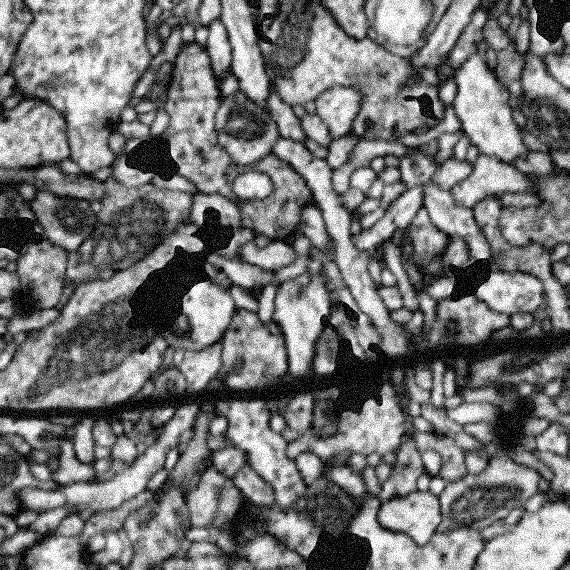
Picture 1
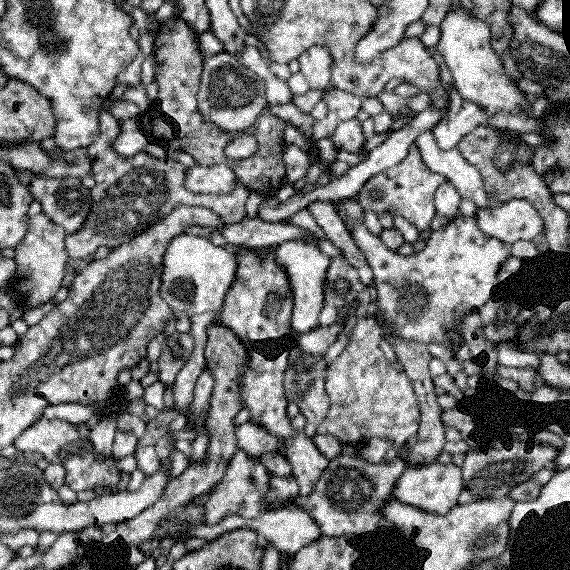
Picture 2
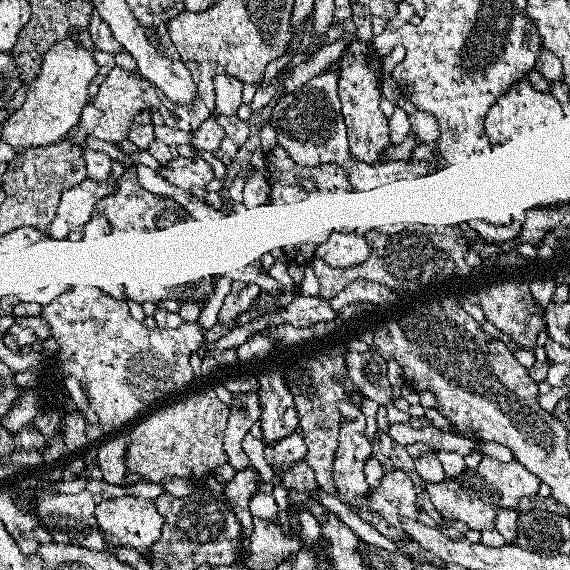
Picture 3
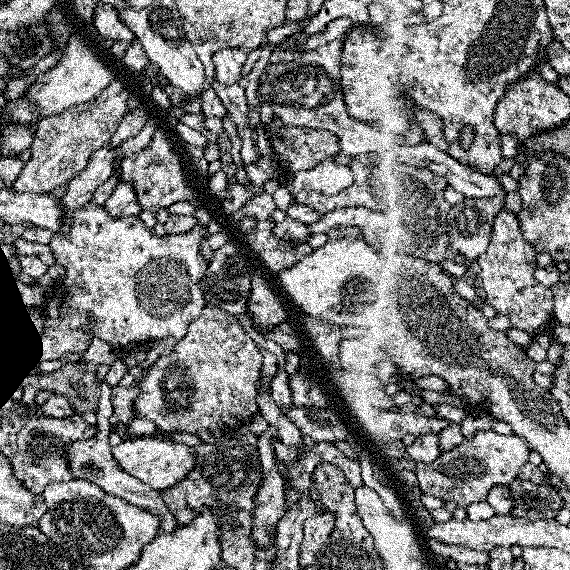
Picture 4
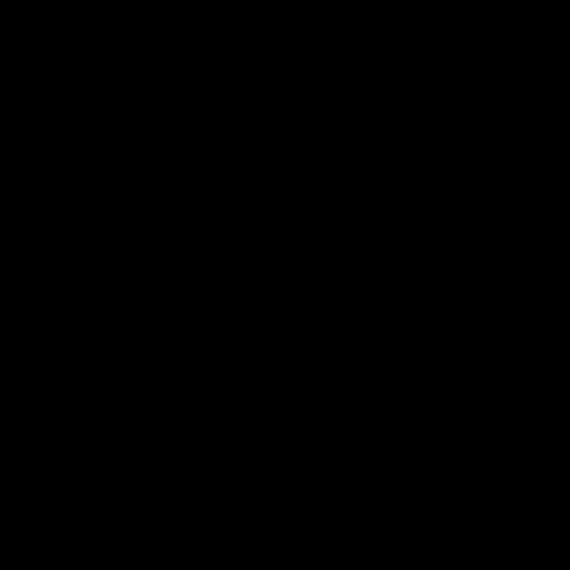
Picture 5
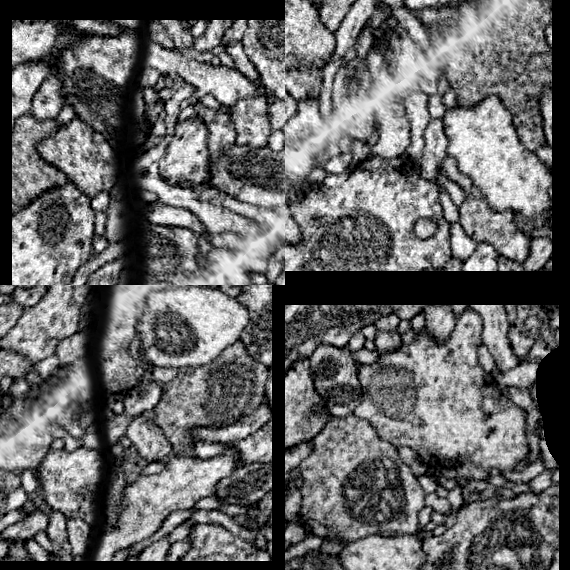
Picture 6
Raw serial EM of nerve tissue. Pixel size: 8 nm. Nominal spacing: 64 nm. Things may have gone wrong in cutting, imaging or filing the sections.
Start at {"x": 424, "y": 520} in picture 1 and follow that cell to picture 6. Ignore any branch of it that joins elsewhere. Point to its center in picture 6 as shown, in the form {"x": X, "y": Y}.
{"x": 393, "y": 560}

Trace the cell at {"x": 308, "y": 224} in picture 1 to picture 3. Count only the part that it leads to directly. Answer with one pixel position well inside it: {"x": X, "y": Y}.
{"x": 256, "y": 193}

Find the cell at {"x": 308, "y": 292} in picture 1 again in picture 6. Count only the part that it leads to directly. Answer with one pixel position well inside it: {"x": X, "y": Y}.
{"x": 296, "y": 412}

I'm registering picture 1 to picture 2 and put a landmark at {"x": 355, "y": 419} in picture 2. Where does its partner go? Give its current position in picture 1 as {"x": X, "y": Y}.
{"x": 338, "y": 435}

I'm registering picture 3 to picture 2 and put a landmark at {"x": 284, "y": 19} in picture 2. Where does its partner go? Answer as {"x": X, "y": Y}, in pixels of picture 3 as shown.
{"x": 255, "y": 45}

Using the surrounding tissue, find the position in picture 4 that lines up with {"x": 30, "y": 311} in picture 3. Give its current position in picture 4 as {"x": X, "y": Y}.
{"x": 41, "y": 238}

